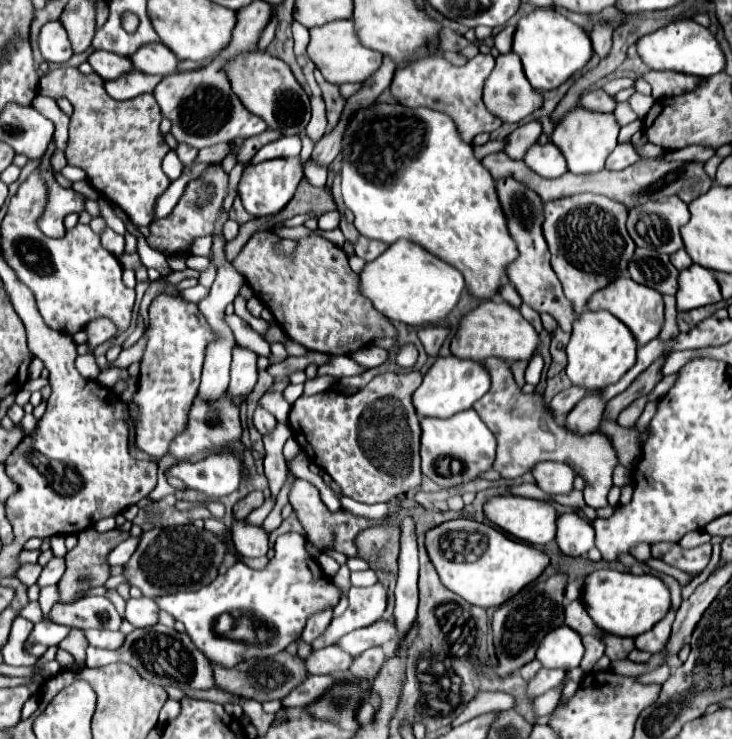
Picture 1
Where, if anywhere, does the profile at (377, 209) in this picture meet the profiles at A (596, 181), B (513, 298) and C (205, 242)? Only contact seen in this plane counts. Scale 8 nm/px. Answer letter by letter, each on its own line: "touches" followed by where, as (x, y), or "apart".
A: touches (488, 170)
B: touches (498, 289)
C: apart

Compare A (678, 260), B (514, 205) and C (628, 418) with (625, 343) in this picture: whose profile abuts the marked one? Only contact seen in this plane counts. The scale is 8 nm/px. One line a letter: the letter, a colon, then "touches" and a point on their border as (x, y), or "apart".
A: apart
B: touches (572, 324)
C: apart

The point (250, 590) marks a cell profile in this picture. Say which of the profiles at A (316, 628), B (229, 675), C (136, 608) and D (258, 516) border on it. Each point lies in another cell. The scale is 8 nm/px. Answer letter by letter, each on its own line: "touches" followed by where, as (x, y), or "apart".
A: touches (312, 614)
B: touches (247, 658)
C: touches (155, 604)
D: apart

